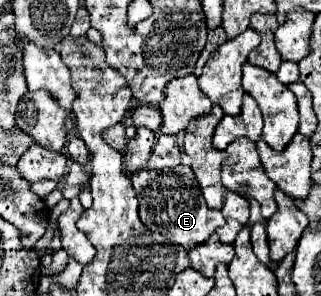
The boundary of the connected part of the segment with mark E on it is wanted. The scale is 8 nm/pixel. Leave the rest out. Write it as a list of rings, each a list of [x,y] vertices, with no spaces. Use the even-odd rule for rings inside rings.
[[[176,166],[168,172],[154,172],[148,168],[142,168],[138,172],[132,172],[130,176],[136,196],[140,200],[140,220],[150,232],[158,232],[164,238],[168,238],[172,244],[184,246],[186,250],[206,242],[216,228],[224,224],[224,216],[220,210],[212,210],[206,206],[206,200],[202,196],[200,184],[188,166]]]

